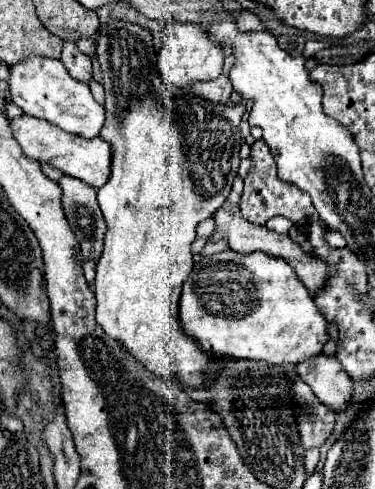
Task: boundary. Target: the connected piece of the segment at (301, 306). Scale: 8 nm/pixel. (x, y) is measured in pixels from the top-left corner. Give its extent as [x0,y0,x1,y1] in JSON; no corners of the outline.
[178,250,328,366]

